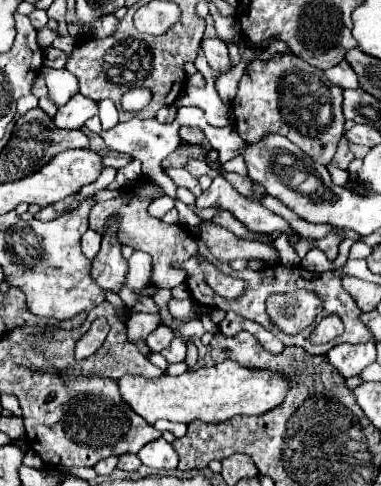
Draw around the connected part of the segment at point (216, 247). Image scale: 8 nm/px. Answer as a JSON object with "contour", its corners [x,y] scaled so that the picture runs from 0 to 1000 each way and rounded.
{"contour":[[[530,457],[525,469],[530,469],[525,494],[535,494],[535,502],[546,510],[556,510],[556,523],[572,535],[604,539],[614,531],[640,531],[640,535],[677,531],[698,547],[730,543],[730,519],[719,510],[719,502],[709,502],[709,498],[630,490],[630,486],[609,481],[604,473],[593,473],[572,461],[556,461],[556,457]]]}

